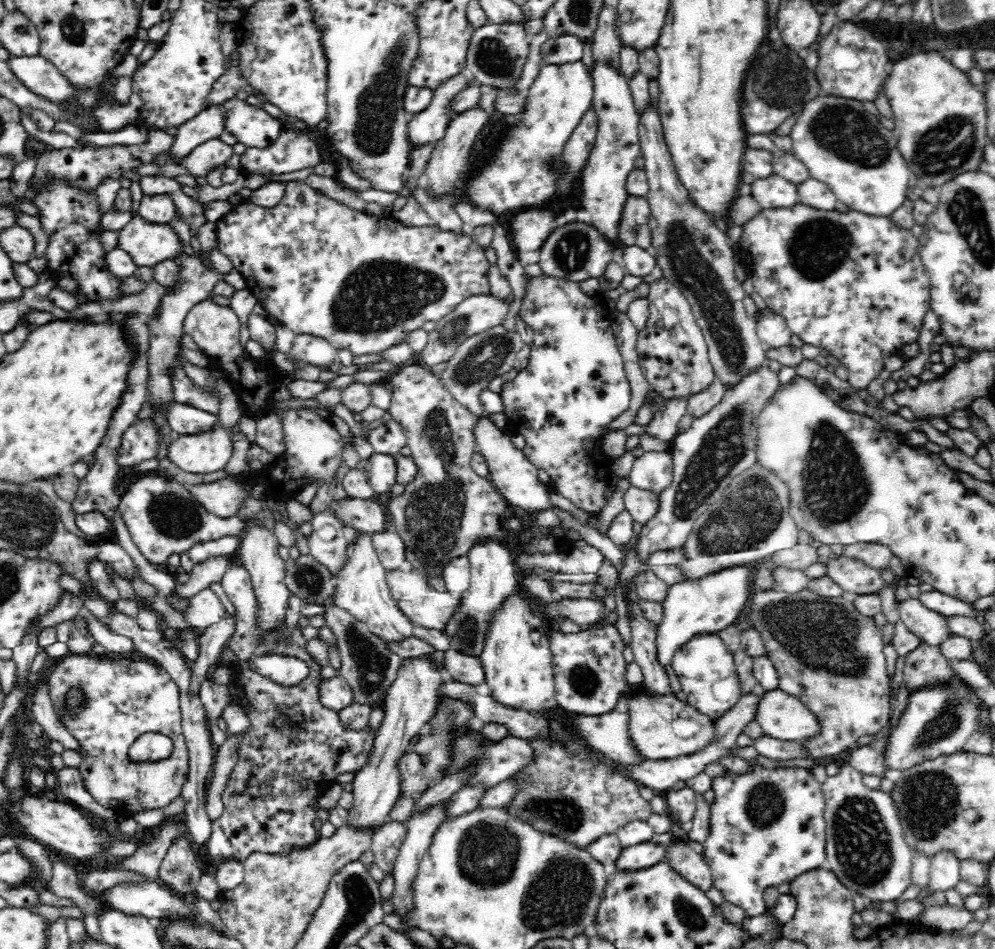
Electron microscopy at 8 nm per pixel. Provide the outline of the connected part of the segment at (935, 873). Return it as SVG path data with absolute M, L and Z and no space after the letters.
M940 852L931 858L927 884L931 895L954 889L959 881L959 862L948 852Z

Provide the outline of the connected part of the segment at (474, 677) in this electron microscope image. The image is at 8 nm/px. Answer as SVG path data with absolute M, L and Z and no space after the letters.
M456 649L442 651L440 657L447 680L483 688L484 669L479 658L466 656Z

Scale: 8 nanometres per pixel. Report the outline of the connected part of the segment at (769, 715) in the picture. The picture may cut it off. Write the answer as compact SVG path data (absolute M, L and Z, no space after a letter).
M778 688L758 695L753 721L764 735L784 741L800 741L817 733L817 720L799 698Z

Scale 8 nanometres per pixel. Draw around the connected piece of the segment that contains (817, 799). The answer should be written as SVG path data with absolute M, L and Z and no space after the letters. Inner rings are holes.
M758 765L753 768L752 772L747 772L746 774L736 775L727 771L724 776L713 779L712 790L714 790L715 802L712 804L712 812L710 812L710 834L702 844L702 848L704 849L703 859L710 867L713 885L722 891L724 898L728 900L728 902L743 908L746 916L756 916L767 910L768 907L762 898L762 892L764 892L766 888L770 888L770 886L777 887L779 884L782 884L782 882L789 883L799 874L815 868L829 868L825 847L826 822L824 818L824 795L821 793L821 784L812 776L811 770L786 766L766 768Z

